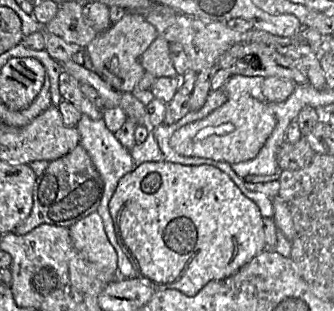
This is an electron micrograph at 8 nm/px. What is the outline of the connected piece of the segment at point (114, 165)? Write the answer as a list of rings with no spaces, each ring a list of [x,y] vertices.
[[[82,114],[79,122],[75,127],[80,134],[79,144],[81,144],[85,151],[88,153],[89,157],[92,160],[92,163],[99,172],[104,183],[103,196],[96,211],[101,216],[106,235],[110,243],[115,248],[115,246],[119,246],[119,244],[115,235],[113,220],[109,212],[109,201],[118,185],[119,180],[124,175],[131,172],[136,167],[136,164],[133,161],[130,150],[125,148],[119,142],[119,140],[115,136],[115,133],[111,132],[106,127],[102,119],[94,120],[88,115]]]

